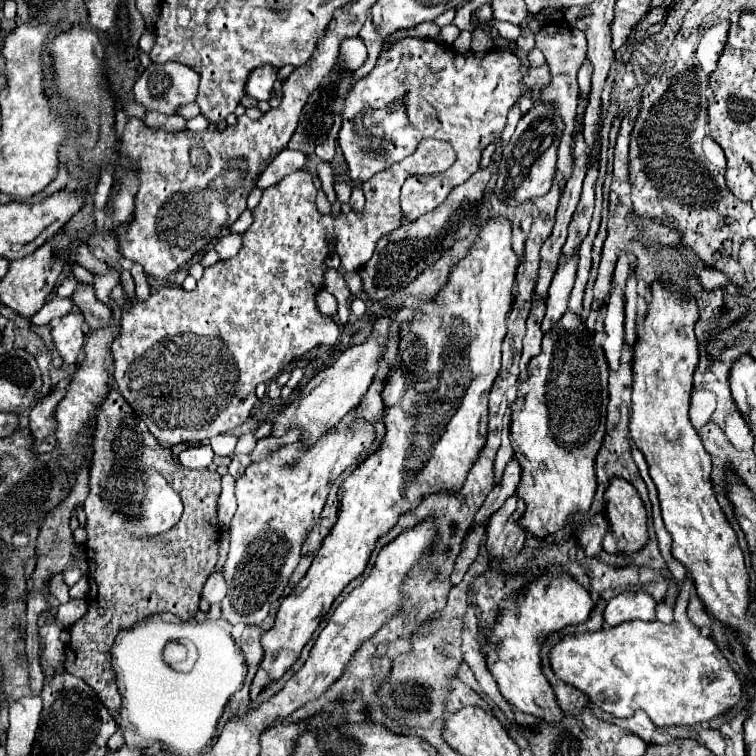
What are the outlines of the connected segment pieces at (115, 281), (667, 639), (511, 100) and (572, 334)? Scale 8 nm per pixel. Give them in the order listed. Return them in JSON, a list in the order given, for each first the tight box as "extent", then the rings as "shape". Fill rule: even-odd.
[{"extent":[92,267,120,307],"shape":[[[110,267],[110,271],[106,275],[98,275],[98,273],[92,273],[92,275],[94,275],[96,299],[110,307],[110,293],[116,285],[120,285],[120,273],[114,267]]]},{"extent":[550,578,742,727],"shape":[[[685,578],[676,601],[675,619],[668,625],[660,621],[626,621],[612,629],[562,637],[550,651],[554,675],[564,683],[580,689],[596,707],[616,717],[632,717],[634,711],[642,709],[658,727],[692,727],[696,723],[704,723],[722,715],[740,701],[742,685],[714,641],[710,637],[702,637],[702,633],[690,623],[686,610],[692,595],[693,582]]]},{"extent":[338,39,550,221],"shape":[[[400,39],[388,51],[380,53],[376,67],[352,87],[344,103],[338,143],[348,163],[350,183],[352,185],[364,183],[366,179],[370,179],[370,175],[380,173],[388,169],[392,163],[410,155],[416,149],[418,139],[434,137],[434,139],[448,141],[458,153],[456,165],[452,165],[446,173],[440,173],[440,175],[412,177],[402,185],[402,193],[400,193],[402,215],[408,221],[416,221],[420,215],[434,211],[448,197],[452,187],[464,183],[470,175],[478,171],[478,161],[484,147],[500,141],[502,129],[506,125],[506,115],[510,107],[522,97],[522,93],[530,91],[532,101],[538,101],[542,89],[548,83],[550,83],[548,65],[522,69],[522,61],[508,51],[490,51],[484,57],[474,57],[474,55],[456,53],[450,47],[430,39]]]},{"extent":[486,311,608,557],"shape":[[[566,311],[562,315],[562,319],[558,323],[552,325],[552,331],[548,331],[542,339],[542,351],[530,359],[528,363],[528,379],[526,381],[518,381],[518,395],[516,395],[516,401],[510,405],[512,409],[512,423],[510,423],[510,437],[512,437],[512,443],[514,443],[514,457],[516,461],[520,463],[522,467],[522,477],[520,477],[520,485],[516,489],[516,493],[524,499],[520,499],[516,493],[512,497],[508,497],[504,501],[504,505],[490,517],[488,521],[488,529],[486,529],[486,547],[488,547],[488,553],[492,557],[516,557],[516,553],[522,549],[522,543],[524,543],[524,537],[526,537],[526,531],[538,539],[550,535],[550,533],[556,533],[558,529],[562,529],[566,525],[566,519],[568,515],[576,513],[576,511],[588,511],[590,509],[590,503],[594,499],[594,493],[596,493],[596,475],[594,475],[594,457],[598,453],[598,449],[602,447],[602,439],[604,439],[604,433],[606,433],[606,405],[608,405],[608,363],[606,363],[606,357],[604,357],[604,351],[602,347],[594,341],[592,333],[588,331],[588,327],[584,325],[582,317],[578,317],[576,313],[572,311]]]}]

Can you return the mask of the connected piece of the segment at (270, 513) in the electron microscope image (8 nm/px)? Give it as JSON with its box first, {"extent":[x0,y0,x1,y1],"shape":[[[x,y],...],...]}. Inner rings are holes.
{"extent":[222,421,374,625],"shape":[[[358,421],[330,431],[308,451],[302,451],[300,443],[286,445],[264,461],[250,463],[246,473],[236,479],[238,509],[230,521],[230,551],[222,567],[228,585],[228,593],[222,599],[222,617],[228,623],[260,625],[266,619],[270,605],[280,599],[300,561],[300,549],[320,519],[330,485],[350,465],[358,463],[360,455],[368,453],[372,441],[374,427]]]}

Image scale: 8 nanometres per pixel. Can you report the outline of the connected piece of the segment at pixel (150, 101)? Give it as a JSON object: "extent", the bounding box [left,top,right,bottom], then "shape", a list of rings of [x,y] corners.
{"extent":[134,63,200,115],"shape":[[[152,63],[134,85],[136,103],[148,111],[160,111],[174,115],[180,105],[196,99],[196,87],[200,77],[190,67],[180,63]]]}

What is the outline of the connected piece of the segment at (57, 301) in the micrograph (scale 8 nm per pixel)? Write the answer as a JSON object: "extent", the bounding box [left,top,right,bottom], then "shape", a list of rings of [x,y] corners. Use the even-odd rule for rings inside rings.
{"extent":[32,297,74,327],"shape":[[[54,297],[52,301],[46,301],[44,303],[44,307],[38,311],[38,313],[34,313],[32,315],[32,325],[36,325],[36,327],[42,327],[42,325],[48,325],[52,319],[58,319],[58,317],[62,317],[62,315],[66,315],[66,313],[70,313],[70,309],[72,309],[74,305],[72,305],[72,301],[70,299],[60,299],[60,297]]]}

